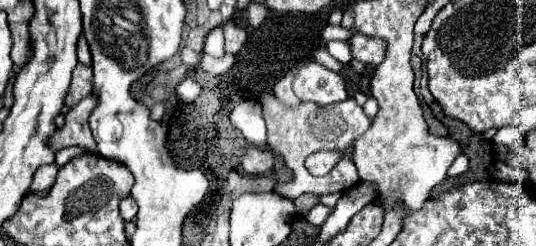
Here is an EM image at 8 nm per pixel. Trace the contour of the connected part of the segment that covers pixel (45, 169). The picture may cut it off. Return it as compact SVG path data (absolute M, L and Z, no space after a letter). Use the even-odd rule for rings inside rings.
M50 163L50 165L42 165L36 173L34 173L34 181L30 185L30 191L40 191L40 189L50 189L50 185L54 183L58 173L58 165Z

